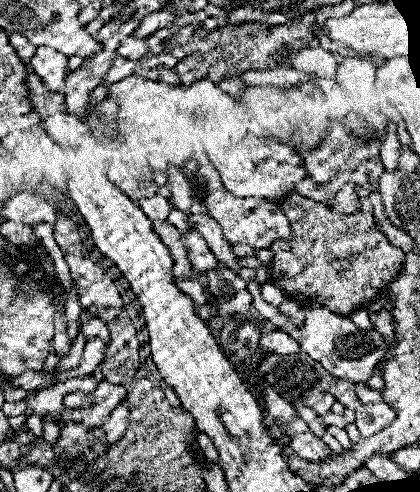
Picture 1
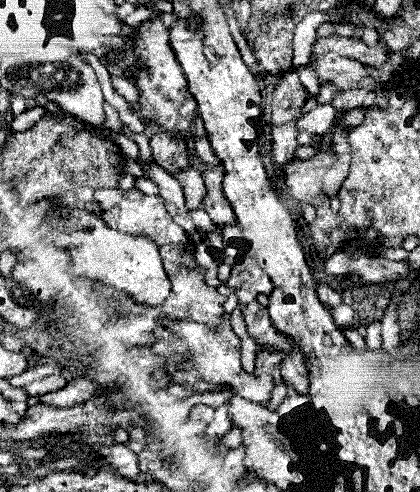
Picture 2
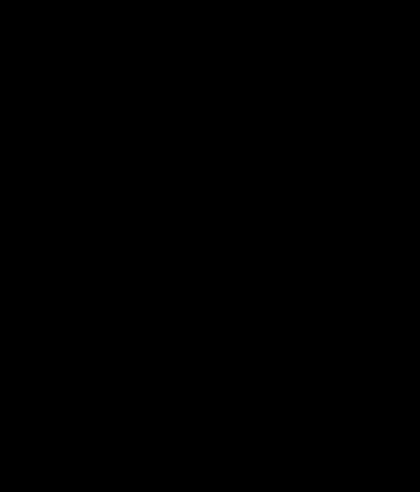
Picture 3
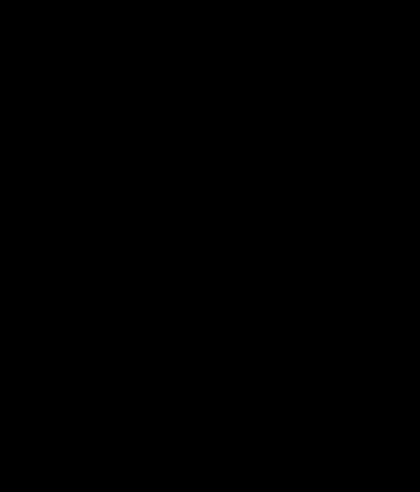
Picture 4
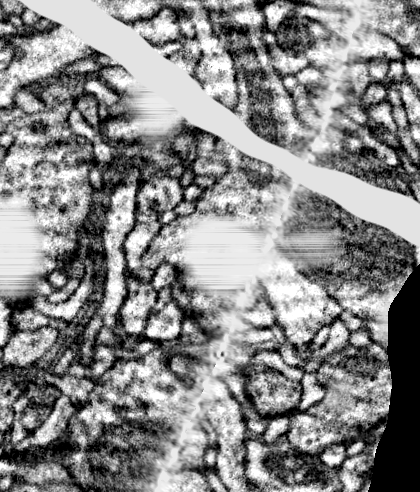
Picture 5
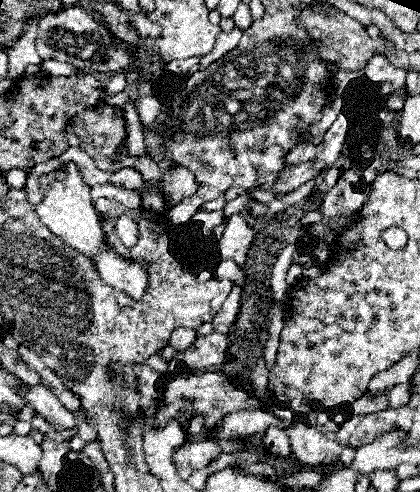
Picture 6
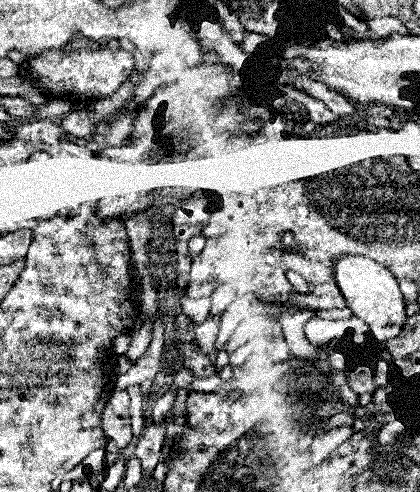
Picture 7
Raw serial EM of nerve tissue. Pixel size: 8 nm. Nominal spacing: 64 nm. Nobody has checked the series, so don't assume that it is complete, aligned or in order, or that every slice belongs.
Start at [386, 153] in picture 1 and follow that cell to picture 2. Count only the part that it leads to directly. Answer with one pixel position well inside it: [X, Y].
[6, 259]

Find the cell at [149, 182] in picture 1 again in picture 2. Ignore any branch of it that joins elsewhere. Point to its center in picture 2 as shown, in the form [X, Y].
[246, 273]

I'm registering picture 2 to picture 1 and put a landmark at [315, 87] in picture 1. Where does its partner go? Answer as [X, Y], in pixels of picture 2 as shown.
[43, 357]

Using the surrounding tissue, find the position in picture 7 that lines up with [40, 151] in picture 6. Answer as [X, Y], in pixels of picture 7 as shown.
[411, 330]

